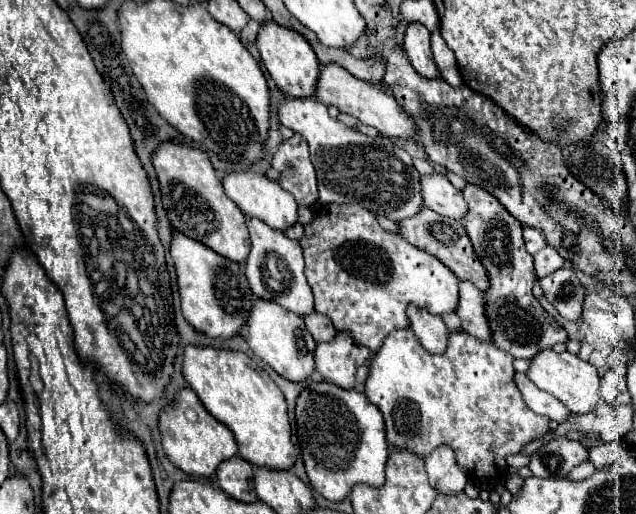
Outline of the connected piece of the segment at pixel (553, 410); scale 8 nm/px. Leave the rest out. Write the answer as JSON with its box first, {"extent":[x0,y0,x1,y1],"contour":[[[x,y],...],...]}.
{"extent":[515,373,571,423],"contour":[[[515,373],[515,383],[517,383],[519,391],[523,393],[525,403],[539,415],[545,415],[557,423],[565,423],[571,417],[571,411],[561,401],[557,401],[553,395],[549,395],[545,391],[539,391],[535,387],[535,383],[527,379],[527,375]]]}

